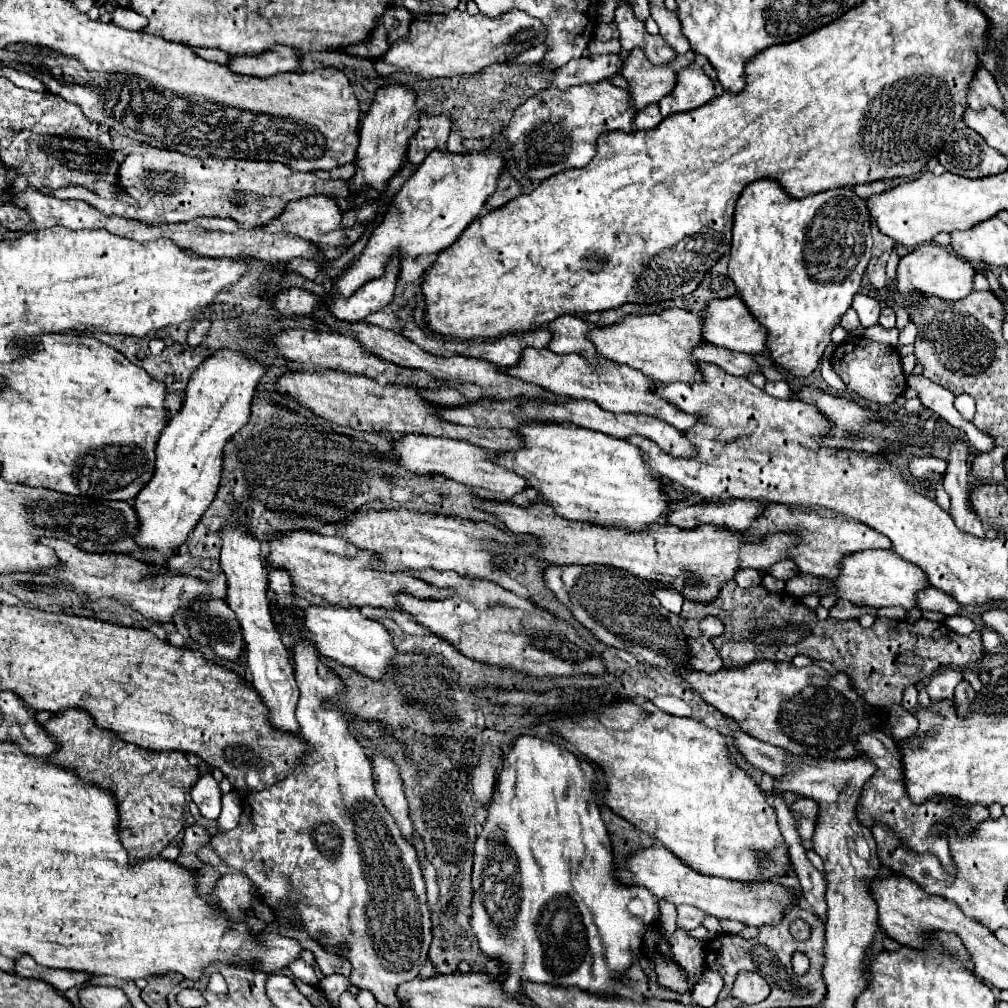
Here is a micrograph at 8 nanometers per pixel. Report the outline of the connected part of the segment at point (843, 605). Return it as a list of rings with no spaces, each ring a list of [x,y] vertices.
[[[838,600],[832,608],[830,608],[830,616],[836,620],[850,620],[850,618],[860,618],[862,614],[876,614],[874,608],[850,608],[850,602],[846,600]]]

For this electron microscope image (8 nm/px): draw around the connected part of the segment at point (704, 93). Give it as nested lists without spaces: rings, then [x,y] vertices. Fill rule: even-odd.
[[[684,68],[678,72],[676,76],[676,86],[674,90],[664,96],[658,106],[662,116],[670,116],[670,114],[678,114],[678,112],[688,112],[694,108],[704,106],[708,100],[712,100],[716,96],[714,84],[712,80],[698,68]]]

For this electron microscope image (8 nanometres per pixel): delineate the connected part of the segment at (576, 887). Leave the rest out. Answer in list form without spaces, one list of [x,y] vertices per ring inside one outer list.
[[[520,736],[514,740],[508,752],[504,752],[504,760],[508,762],[508,768],[500,772],[500,778],[496,782],[492,800],[488,802],[488,820],[484,824],[482,836],[476,840],[476,856],[474,856],[474,872],[472,872],[472,888],[474,888],[474,902],[472,902],[472,930],[478,938],[478,944],[484,954],[488,954],[494,960],[500,960],[500,964],[506,968],[504,974],[504,988],[508,994],[520,994],[522,992],[522,982],[532,980],[532,982],[548,982],[548,984],[558,984],[558,986],[578,986],[582,990],[590,990],[596,994],[608,994],[612,992],[612,982],[618,980],[616,976],[624,974],[626,968],[638,960],[638,950],[642,944],[642,936],[648,926],[658,922],[660,918],[660,906],[658,906],[658,896],[654,896],[648,888],[642,886],[624,886],[614,880],[614,862],[612,862],[612,846],[610,846],[610,836],[608,830],[602,822],[600,810],[596,806],[594,798],[594,782],[596,782],[596,772],[594,768],[586,762],[580,760],[578,756],[570,754],[568,750],[560,748],[558,744],[552,742],[542,742],[540,738],[532,736]]]

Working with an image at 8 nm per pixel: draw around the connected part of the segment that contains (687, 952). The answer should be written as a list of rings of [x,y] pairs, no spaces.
[[[676,930],[672,934],[670,950],[674,956],[674,962],[680,966],[680,970],[686,974],[688,984],[696,984],[696,980],[704,972],[704,958],[706,958],[706,942],[690,938],[686,930]]]

